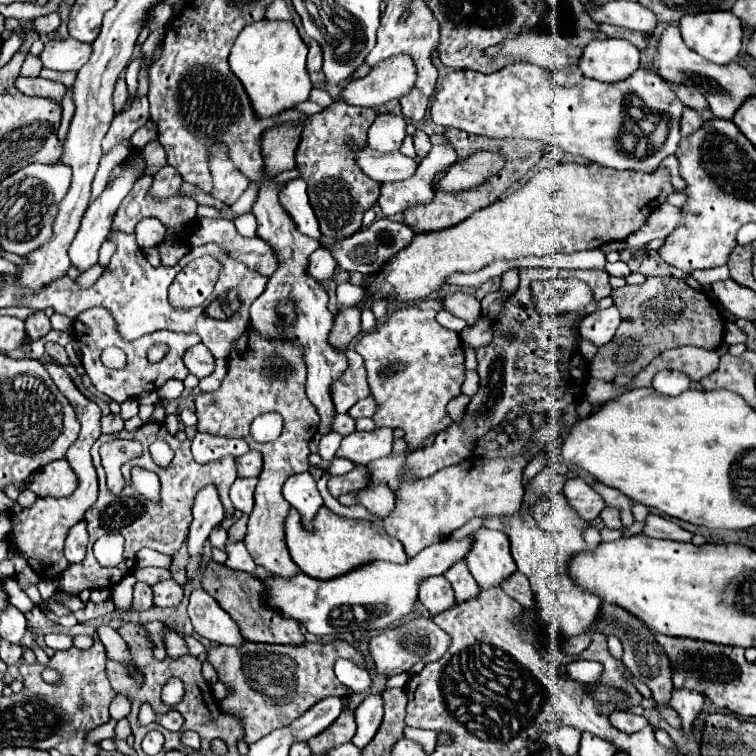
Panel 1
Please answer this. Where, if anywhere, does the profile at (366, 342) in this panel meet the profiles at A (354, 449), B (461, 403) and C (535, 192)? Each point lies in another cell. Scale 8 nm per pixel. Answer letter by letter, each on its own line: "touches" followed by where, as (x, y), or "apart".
A: touches (385, 426)
B: touches (447, 409)
C: touches (414, 301)

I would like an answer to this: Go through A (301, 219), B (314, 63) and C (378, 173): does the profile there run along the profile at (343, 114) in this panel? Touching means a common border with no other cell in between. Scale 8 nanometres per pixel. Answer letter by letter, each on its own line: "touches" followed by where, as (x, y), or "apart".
A: touches (311, 205)
B: apart
C: touches (361, 168)

